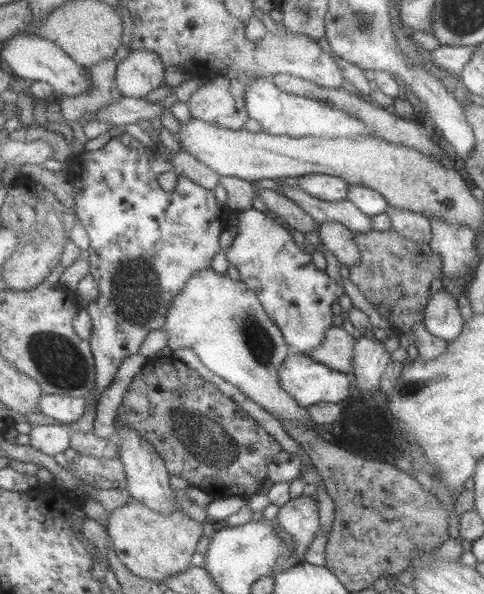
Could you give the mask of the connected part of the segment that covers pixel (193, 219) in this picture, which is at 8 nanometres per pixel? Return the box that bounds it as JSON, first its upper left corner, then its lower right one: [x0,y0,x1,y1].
[75,133,236,404]

